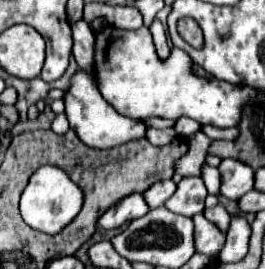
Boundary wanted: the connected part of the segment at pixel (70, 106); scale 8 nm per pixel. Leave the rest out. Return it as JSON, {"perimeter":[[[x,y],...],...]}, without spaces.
{"perimeter":[[[78,70],[70,78],[70,86],[64,96],[64,114],[70,122],[70,128],[78,134],[78,138],[92,148],[114,148],[126,142],[132,142],[134,138],[146,138],[146,124],[140,120],[126,118],[118,114],[100,94],[96,88],[96,82],[92,78],[90,70]]]}

